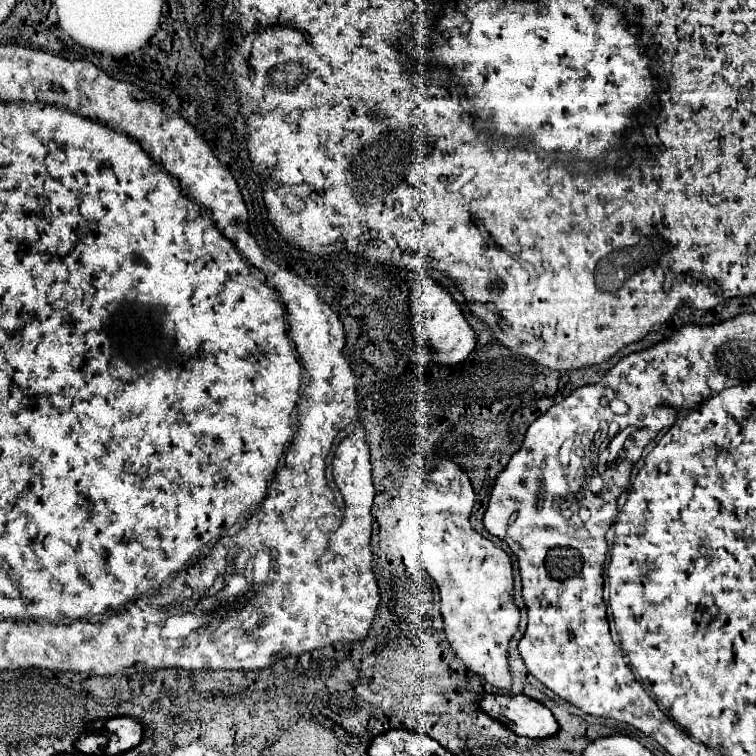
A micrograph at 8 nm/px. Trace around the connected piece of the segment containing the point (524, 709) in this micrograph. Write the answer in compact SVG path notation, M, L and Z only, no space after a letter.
M480 693L478 707L492 719L504 723L512 733L520 737L544 739L552 737L558 731L558 723L550 709L546 709L542 703L524 693L518 695Z

